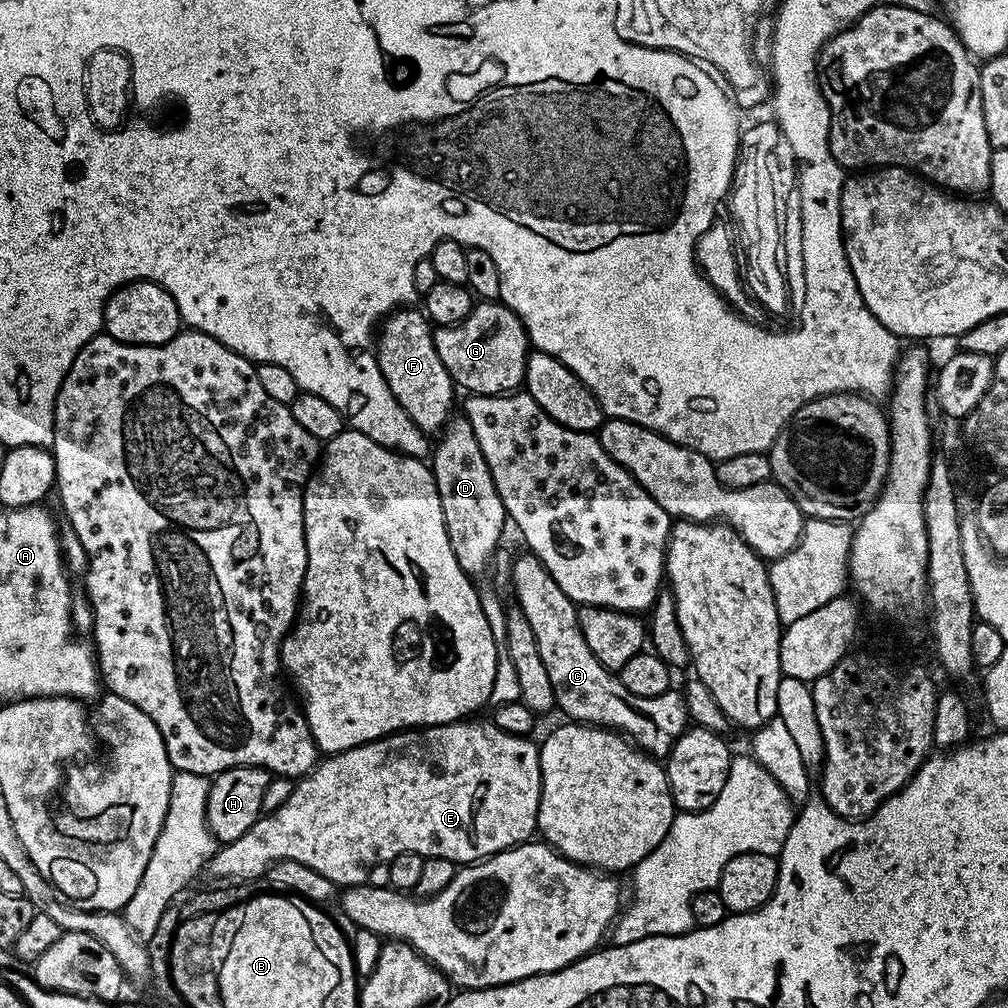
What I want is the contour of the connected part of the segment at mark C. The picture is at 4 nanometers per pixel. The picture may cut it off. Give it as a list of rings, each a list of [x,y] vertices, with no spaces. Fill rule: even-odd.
[[[523,554],[512,564],[512,588],[516,591],[515,603],[522,610],[526,622],[530,622],[530,630],[534,630],[534,638],[538,638],[538,654],[542,654],[542,663],[550,673],[550,686],[554,686],[556,708],[564,711],[569,721],[590,724],[601,728],[611,728],[623,734],[637,748],[653,758],[667,757],[674,742],[689,727],[688,706],[679,691],[669,690],[654,698],[638,698],[638,694],[630,694],[626,686],[622,686],[619,675],[613,669],[602,666],[598,658],[586,646],[586,638],[578,626],[578,608],[572,599],[562,594],[562,586],[550,578],[546,566],[537,556]]]

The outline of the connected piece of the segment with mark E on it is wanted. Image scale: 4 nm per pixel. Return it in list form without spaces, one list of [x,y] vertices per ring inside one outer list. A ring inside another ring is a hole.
[[[465,718],[451,724],[434,724],[423,730],[401,730],[390,736],[359,744],[345,752],[325,755],[307,776],[301,776],[293,783],[296,785],[293,786],[292,793],[272,813],[269,811],[261,815],[254,826],[250,826],[250,830],[242,834],[242,838],[217,847],[206,869],[207,875],[221,876],[224,879],[221,881],[224,882],[256,880],[267,873],[268,865],[274,861],[293,860],[302,862],[302,866],[310,866],[310,870],[318,870],[318,874],[330,878],[334,885],[351,886],[365,883],[375,864],[387,864],[403,852],[413,852],[425,858],[437,856],[451,860],[457,866],[467,866],[505,852],[507,848],[515,848],[517,844],[531,841],[537,831],[536,819],[540,809],[540,749],[537,741],[532,741],[528,736],[506,734],[506,730],[502,730],[496,723],[488,721],[487,724],[484,720],[476,719],[480,718]]]

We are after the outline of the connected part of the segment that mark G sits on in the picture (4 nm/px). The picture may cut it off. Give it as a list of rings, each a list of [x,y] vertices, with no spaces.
[[[486,300],[473,303],[470,314],[465,320],[457,324],[441,324],[433,327],[432,337],[434,350],[438,350],[438,358],[442,358],[442,366],[446,366],[457,389],[465,388],[465,393],[473,396],[499,396],[511,394],[523,385],[530,351],[528,331],[525,330],[524,323],[503,302]]]

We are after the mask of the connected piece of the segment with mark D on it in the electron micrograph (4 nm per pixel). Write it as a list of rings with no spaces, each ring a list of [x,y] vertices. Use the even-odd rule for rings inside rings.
[[[453,415],[440,429],[438,439],[430,452],[430,467],[436,479],[450,550],[454,550],[454,558],[458,558],[458,566],[464,572],[477,574],[491,562],[500,544],[506,525],[504,503],[494,486],[490,466],[486,466],[486,454],[478,446],[478,434],[474,434],[474,426],[470,426],[467,416]]]

